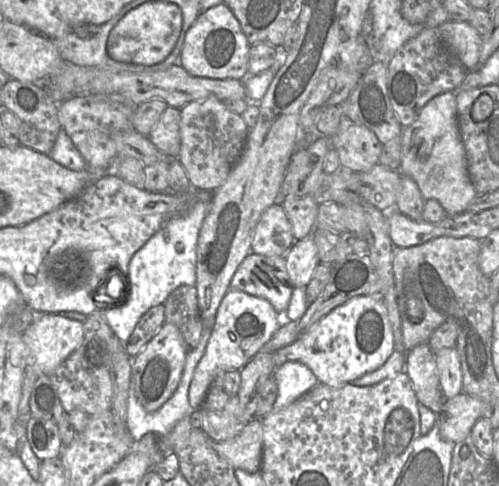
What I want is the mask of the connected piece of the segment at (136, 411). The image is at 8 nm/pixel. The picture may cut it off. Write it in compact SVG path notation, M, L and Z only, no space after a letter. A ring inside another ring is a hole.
M203 327L199 343L193 350L189 350L187 352L183 374L176 391L171 396L171 398L165 404L163 404L158 410L150 412L142 406L142 404L139 402L136 396L135 387L132 383L131 377L131 383L129 385L127 400L127 429L134 441L139 441L145 434L149 432L154 432L159 436L167 435L182 418L184 418L186 415L190 415L190 413L194 410L191 408L189 404L189 387L196 366L198 365L200 359L205 353L211 332L212 329L210 329L210 327Z

